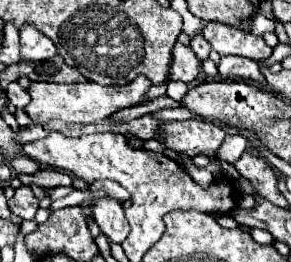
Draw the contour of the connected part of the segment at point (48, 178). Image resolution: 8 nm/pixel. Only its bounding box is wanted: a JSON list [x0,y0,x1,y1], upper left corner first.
[19,171,71,189]

